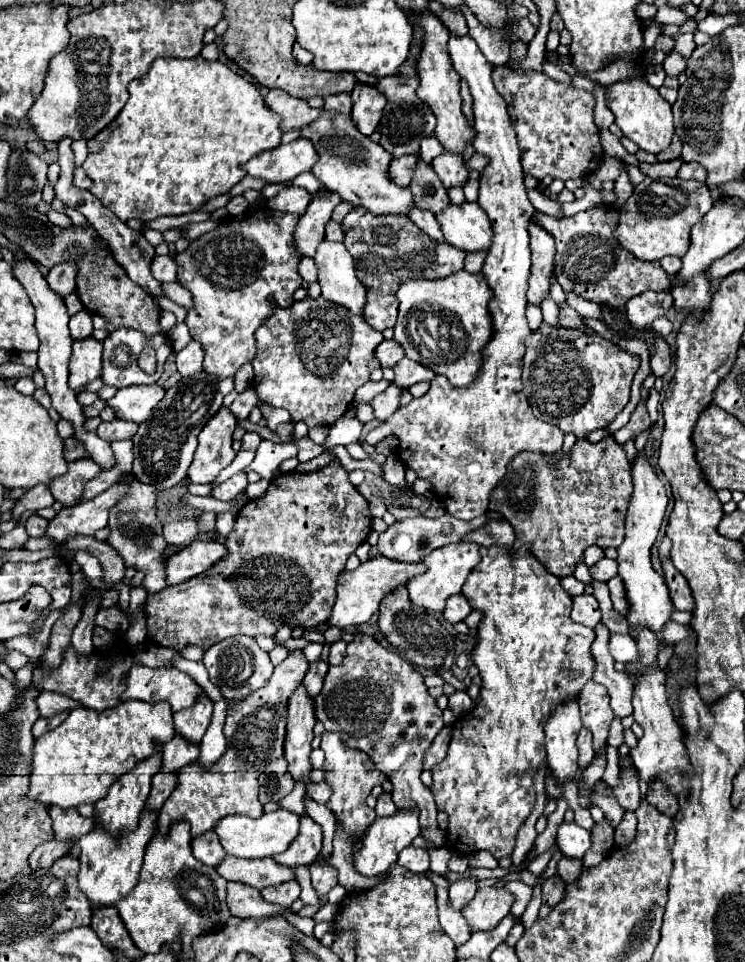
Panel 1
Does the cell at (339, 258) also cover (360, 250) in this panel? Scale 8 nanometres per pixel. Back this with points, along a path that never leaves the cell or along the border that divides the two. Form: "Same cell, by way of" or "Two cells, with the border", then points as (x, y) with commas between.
Two cells, with the border (342, 242), (354, 259), (357, 279), (367, 290), (366, 305), (362, 315)

